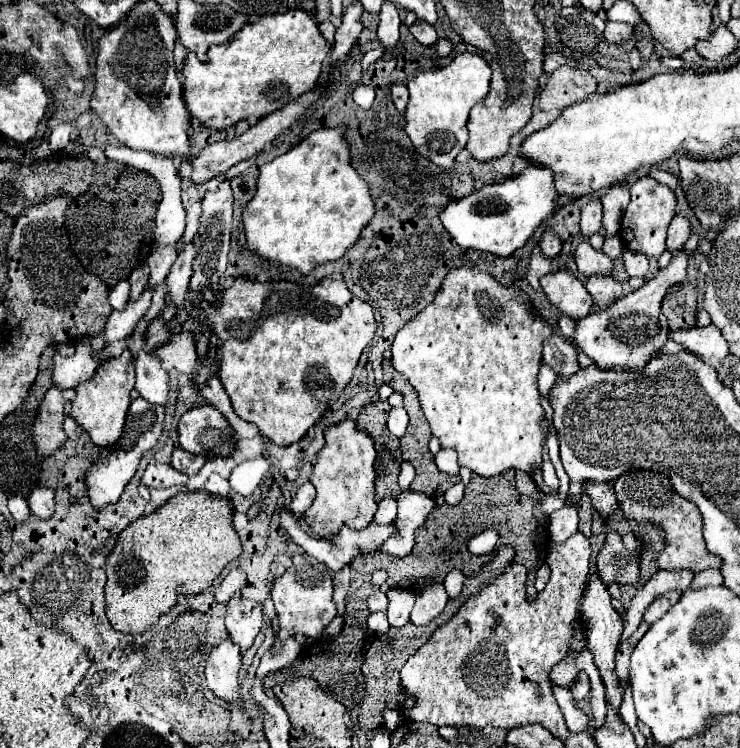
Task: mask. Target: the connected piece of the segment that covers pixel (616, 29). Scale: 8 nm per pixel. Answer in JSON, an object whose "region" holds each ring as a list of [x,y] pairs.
{"region":[[[606,22],[606,30],[604,30],[604,38],[608,42],[626,42],[632,36],[634,28],[630,24],[624,22]]]}

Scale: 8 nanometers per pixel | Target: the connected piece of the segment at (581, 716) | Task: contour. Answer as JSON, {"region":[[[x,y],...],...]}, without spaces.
{"region":[[[552,686],[554,690],[554,696],[558,700],[558,706],[566,718],[566,724],[568,724],[568,730],[570,732],[582,732],[588,728],[588,716],[576,706],[572,694],[568,688],[562,688],[562,686]]]}

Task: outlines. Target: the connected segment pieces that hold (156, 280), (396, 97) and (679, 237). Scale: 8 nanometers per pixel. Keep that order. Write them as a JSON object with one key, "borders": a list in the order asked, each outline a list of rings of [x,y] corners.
{"borders":[[[[156,246],[154,250],[152,250],[152,254],[148,256],[148,260],[146,260],[146,264],[150,266],[150,280],[148,280],[148,288],[152,288],[152,290],[156,290],[162,282],[164,282],[164,278],[166,278],[166,274],[168,274],[168,268],[172,266],[172,262],[176,260],[176,250],[174,250],[174,246]]],[[[394,84],[394,86],[392,86],[392,100],[394,100],[396,108],[398,108],[400,112],[404,112],[404,108],[406,108],[406,104],[408,104],[408,88],[406,88],[404,84]]],[[[676,214],[668,226],[668,238],[666,238],[666,246],[668,250],[680,250],[686,240],[690,236],[690,222],[688,218],[684,218],[682,214]]]]}

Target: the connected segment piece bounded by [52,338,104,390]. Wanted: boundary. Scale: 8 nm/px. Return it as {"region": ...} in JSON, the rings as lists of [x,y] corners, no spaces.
{"region":[[[80,338],[76,340],[74,356],[52,356],[52,384],[60,390],[70,390],[76,386],[76,380],[88,380],[88,376],[92,376],[100,360],[104,358],[92,352],[90,338]]]}

